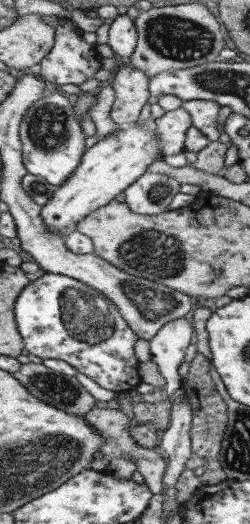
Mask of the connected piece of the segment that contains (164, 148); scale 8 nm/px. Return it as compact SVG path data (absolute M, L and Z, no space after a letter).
M180 107L174 111L168 111L162 117L155 119L156 134L160 140L159 147L163 155L178 155L186 151L184 140L186 131L192 126L190 114Z

